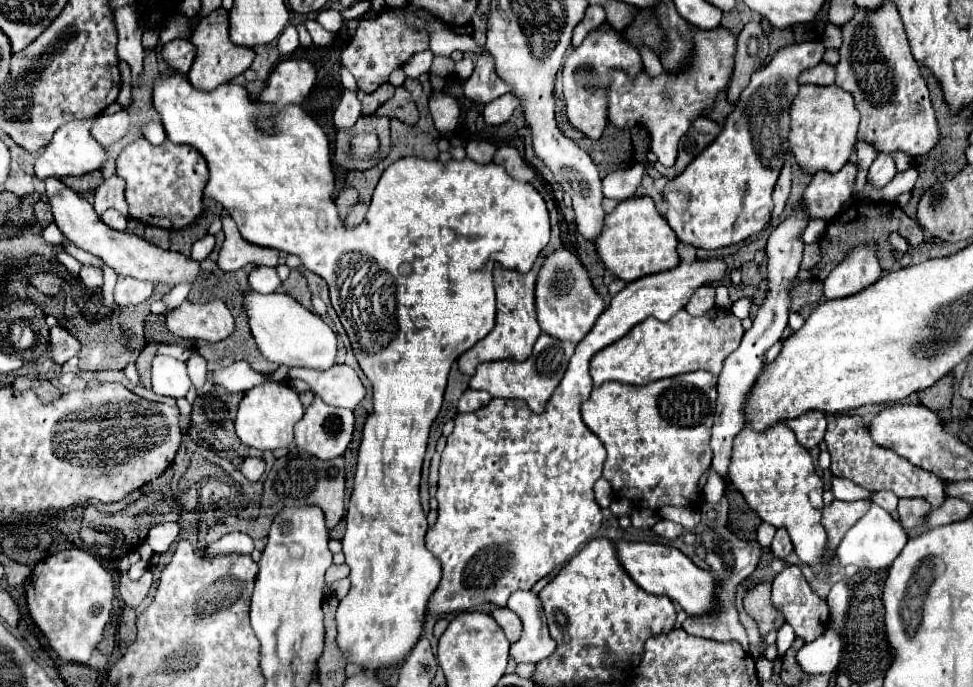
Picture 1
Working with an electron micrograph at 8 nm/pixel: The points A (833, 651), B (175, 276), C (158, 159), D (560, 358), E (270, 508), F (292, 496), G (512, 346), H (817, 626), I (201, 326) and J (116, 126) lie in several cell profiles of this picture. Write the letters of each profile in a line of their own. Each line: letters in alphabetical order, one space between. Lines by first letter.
A
B
C
D
E F
G
H
I
J

